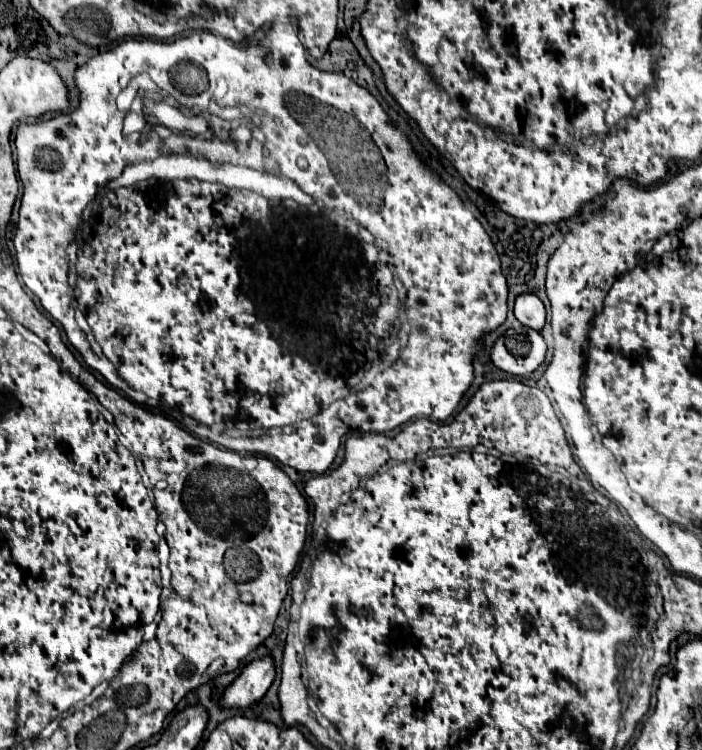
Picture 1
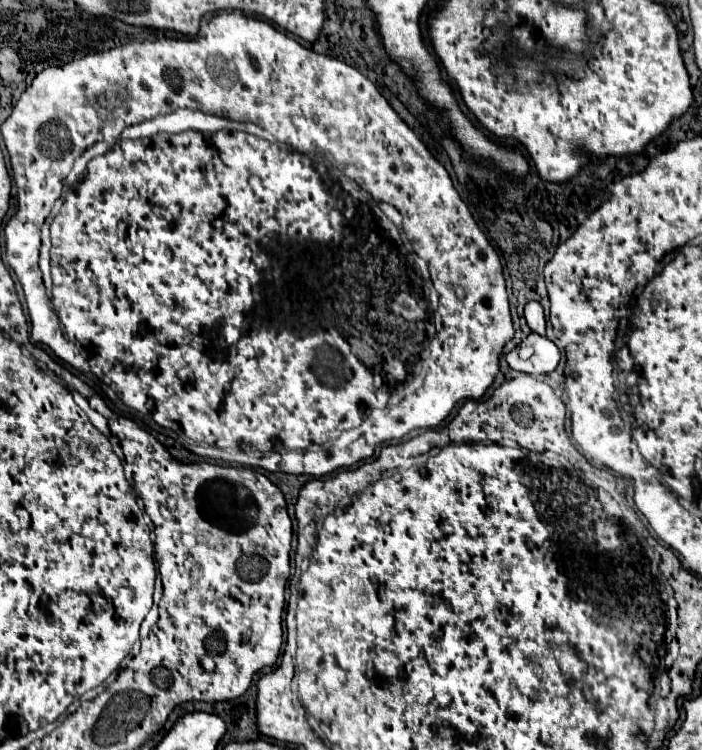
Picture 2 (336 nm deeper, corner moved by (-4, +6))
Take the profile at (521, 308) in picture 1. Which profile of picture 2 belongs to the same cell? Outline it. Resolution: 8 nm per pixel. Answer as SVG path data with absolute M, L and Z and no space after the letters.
M530 301L526 303L524 307L524 317L528 321L528 327L538 333L538 335L544 335L544 329L546 329L546 319L544 319L544 311L542 311L542 305L538 301Z

